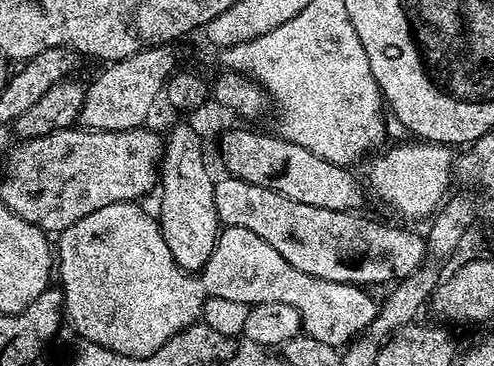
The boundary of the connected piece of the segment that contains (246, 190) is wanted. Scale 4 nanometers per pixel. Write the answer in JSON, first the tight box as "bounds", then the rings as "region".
{"bounds":[214,177,426,288],"region":[[[219,177],[214,184],[214,203],[223,227],[248,228],[260,240],[272,244],[289,264],[320,280],[340,281],[353,286],[373,288],[393,284],[411,275],[426,255],[426,239],[421,233],[385,226],[358,212],[332,212],[332,208],[312,208],[288,200],[272,188],[248,184],[239,178]]]}

